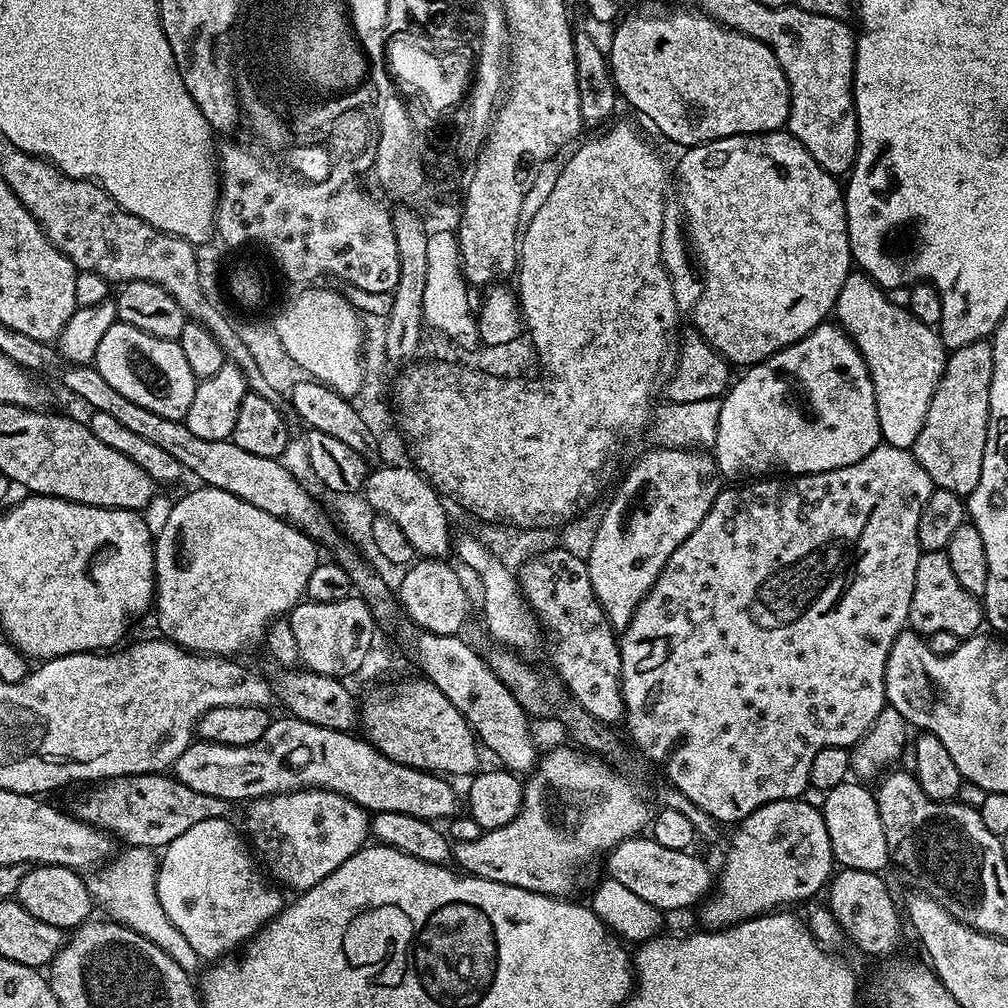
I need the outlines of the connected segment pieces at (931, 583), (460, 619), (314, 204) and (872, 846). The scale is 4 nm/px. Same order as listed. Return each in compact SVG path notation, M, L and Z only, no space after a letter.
M947 551L921 552L918 570L914 574L914 598L910 598L908 624L911 631L927 634L946 630L949 634L967 638L977 635L985 620L981 601L974 594L970 594L970 590L959 585L958 578L950 567Z
M420 558L403 569L398 599L404 615L413 620L419 628L430 634L461 635L464 623L468 620L468 592L460 581L460 576L448 565L444 558Z
M224 144L218 148L220 173L220 201L216 203L215 235L225 249L244 248L247 244L261 244L272 255L274 263L296 286L307 286L319 281L325 272L345 285L359 290L395 293L398 286L398 246L392 229L389 209L384 209L372 196L367 196L356 181L356 172L348 162L333 167L331 176L321 184L305 183L303 179L279 172L260 156L255 156L240 144Z
M847 780L826 792L821 812L827 834L830 835L835 863L843 868L880 872L890 862L884 856L884 849L887 848L885 831L882 829L881 815L878 814L875 793L858 783L856 780Z

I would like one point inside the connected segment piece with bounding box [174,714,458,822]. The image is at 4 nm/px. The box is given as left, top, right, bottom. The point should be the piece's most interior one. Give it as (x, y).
(292, 754)

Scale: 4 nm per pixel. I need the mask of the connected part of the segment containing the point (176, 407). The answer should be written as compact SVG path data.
M116 323L106 330L102 342L98 342L94 367L100 371L102 378L118 390L118 394L130 398L138 406L146 406L162 418L183 420L194 402L194 390L198 383L196 375L182 354L179 340L167 340L146 334L129 324Z

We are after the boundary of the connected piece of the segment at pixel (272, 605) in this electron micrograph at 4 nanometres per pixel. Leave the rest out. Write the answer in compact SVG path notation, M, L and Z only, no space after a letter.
M196 486L193 492L188 492L168 512L160 532L155 533L154 547L156 549L156 590L154 593L154 613L156 612L156 624L160 627L159 635L163 639L172 641L185 652L199 652L201 656L227 656L229 658L239 657L239 652L247 648L261 647L264 633L267 632L269 624L273 620L291 613L297 604L305 599L310 582L310 574L314 574L318 563L318 545L304 532L298 531L293 524L287 520L280 520L276 516L266 514L266 510L258 510L258 506L250 506L242 498L230 494L221 488L209 488L207 486Z

